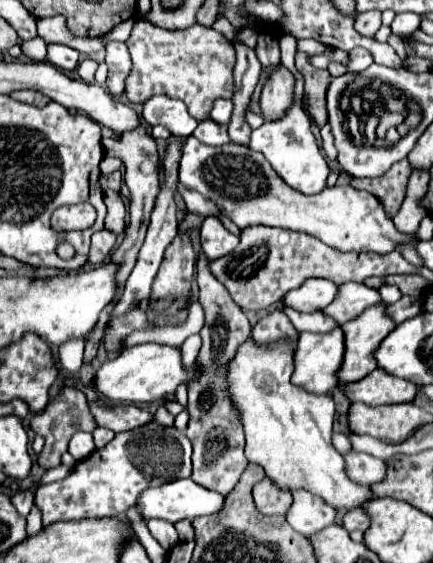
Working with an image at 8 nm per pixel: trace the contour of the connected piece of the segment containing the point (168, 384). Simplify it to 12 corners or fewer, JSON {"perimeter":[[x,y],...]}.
{"perimeter":[[125,348],[101,364],[93,388],[113,404],[175,392],[193,372],[181,350]]}

